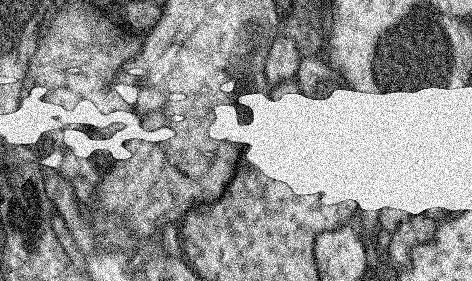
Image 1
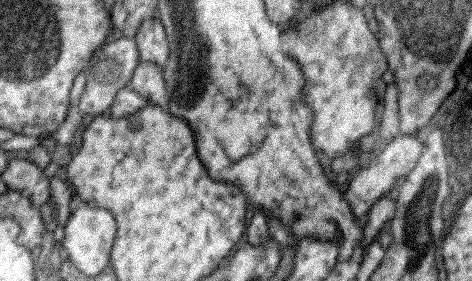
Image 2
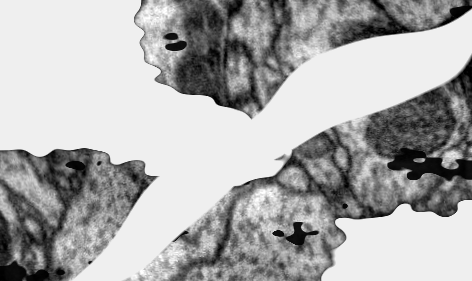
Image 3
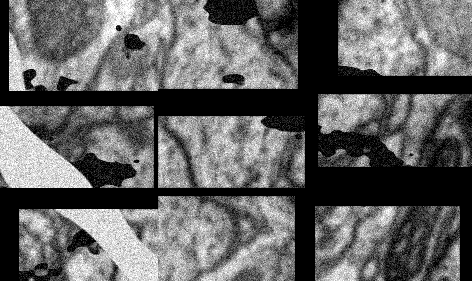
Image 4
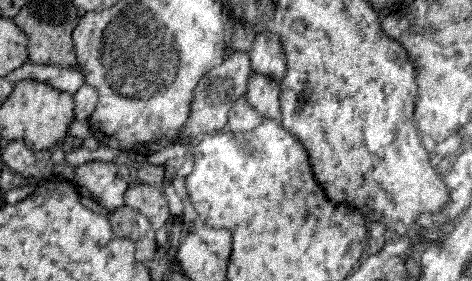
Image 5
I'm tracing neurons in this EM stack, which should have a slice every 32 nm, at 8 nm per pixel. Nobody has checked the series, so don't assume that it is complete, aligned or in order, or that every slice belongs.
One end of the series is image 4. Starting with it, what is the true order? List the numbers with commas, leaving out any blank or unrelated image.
4, 5, 1, 2, 3

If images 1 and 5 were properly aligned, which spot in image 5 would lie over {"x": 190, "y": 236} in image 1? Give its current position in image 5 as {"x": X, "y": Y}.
{"x": 356, "y": 237}

